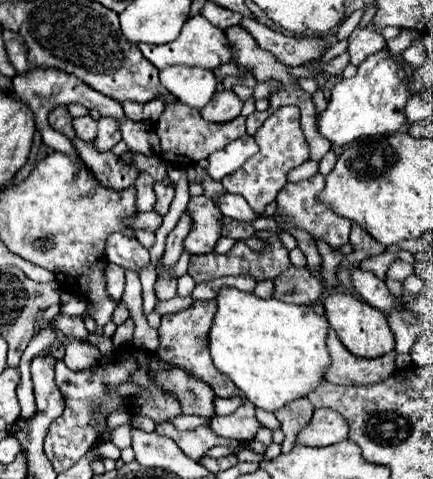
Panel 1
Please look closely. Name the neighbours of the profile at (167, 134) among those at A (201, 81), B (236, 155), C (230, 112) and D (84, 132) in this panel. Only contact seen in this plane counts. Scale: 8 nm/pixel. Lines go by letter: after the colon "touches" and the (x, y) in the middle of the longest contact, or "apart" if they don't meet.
A: touches (188, 105)
B: touches (226, 144)
C: touches (217, 122)
D: apart

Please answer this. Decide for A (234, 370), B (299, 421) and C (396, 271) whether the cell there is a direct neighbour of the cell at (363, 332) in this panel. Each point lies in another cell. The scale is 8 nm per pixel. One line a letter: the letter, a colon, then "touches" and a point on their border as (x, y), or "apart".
A: touches (327, 320)
B: apart
C: apart

